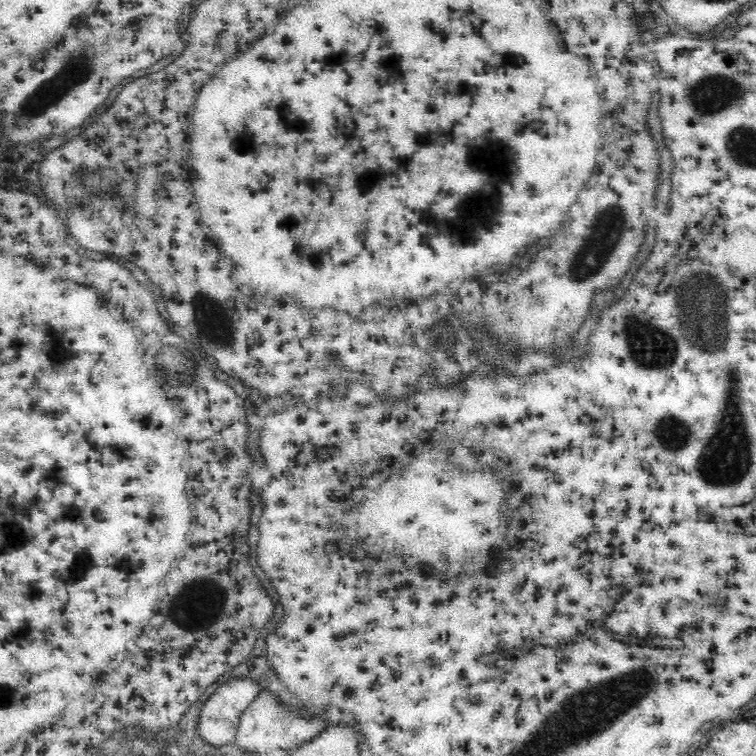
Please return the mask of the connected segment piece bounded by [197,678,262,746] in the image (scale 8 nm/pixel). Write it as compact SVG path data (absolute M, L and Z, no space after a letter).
M232 678L226 684L222 684L202 706L202 712L197 720L199 736L211 746L234 744L242 713L260 691L262 690L258 683L251 678Z

